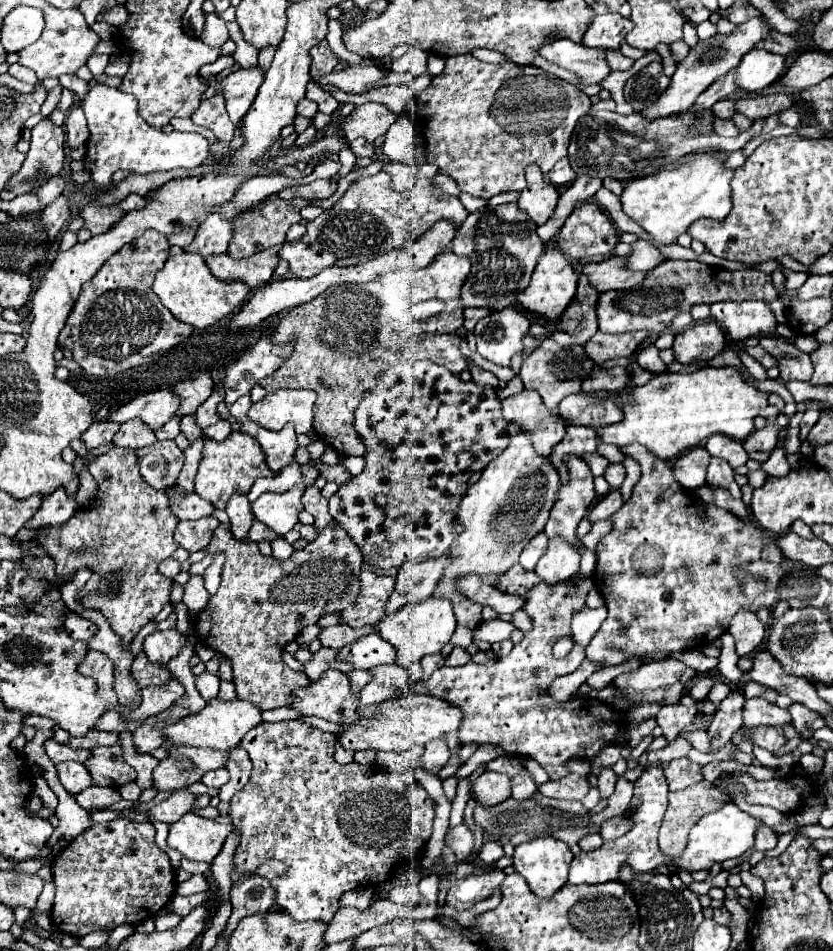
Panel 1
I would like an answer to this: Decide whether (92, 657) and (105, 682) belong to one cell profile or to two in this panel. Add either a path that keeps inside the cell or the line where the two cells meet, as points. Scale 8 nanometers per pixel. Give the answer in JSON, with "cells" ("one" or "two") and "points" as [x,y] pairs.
{"cells":"one","points":[[97,667]]}

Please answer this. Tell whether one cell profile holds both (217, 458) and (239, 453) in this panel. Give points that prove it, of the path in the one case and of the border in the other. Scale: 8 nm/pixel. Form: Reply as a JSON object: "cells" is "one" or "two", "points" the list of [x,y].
{"cells":"one","points":[[220,456]]}

